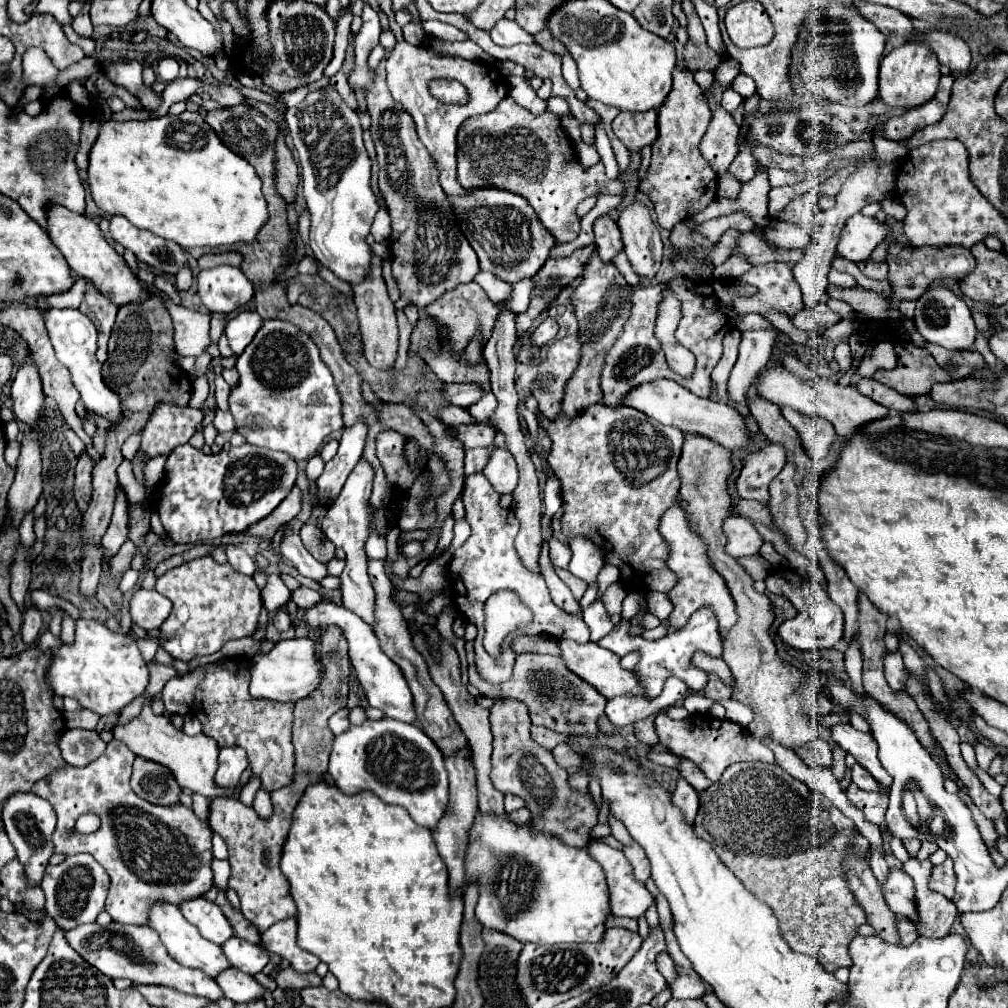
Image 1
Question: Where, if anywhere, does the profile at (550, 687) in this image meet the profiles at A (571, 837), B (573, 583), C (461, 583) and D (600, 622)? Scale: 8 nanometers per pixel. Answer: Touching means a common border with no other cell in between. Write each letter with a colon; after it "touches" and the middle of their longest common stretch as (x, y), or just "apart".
A: touches (522, 702)
B: apart
C: touches (484, 679)
D: apart

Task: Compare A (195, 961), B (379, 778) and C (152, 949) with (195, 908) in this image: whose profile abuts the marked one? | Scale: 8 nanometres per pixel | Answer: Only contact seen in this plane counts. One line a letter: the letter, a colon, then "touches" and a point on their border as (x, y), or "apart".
A: touches (196, 928)
B: apart
C: apart

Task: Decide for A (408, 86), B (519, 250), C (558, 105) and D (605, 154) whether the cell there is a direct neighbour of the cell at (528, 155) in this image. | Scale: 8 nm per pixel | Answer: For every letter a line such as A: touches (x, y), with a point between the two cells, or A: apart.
A: touches (456, 157)
B: touches (528, 204)
C: touches (553, 112)
D: touches (606, 174)

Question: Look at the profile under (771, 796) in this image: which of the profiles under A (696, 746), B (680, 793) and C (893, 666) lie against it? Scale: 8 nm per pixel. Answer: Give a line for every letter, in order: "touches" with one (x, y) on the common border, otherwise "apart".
A: touches (743, 761)
B: touches (698, 808)
C: apart

